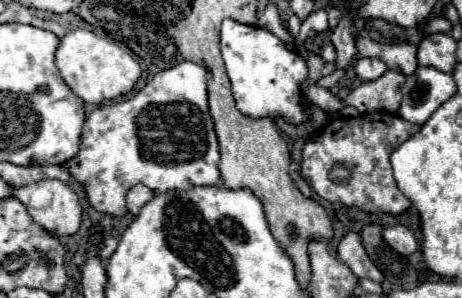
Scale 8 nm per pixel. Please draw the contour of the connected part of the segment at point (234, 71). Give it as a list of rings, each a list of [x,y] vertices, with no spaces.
[[[225,19],[221,27],[221,55],[231,81],[233,97],[245,117],[285,119],[289,125],[301,125],[311,119],[301,91],[301,85],[307,79],[307,61],[297,51],[287,49],[277,35],[263,27]]]

